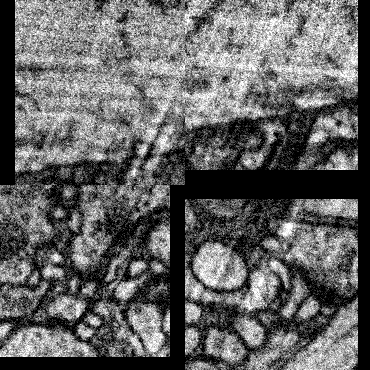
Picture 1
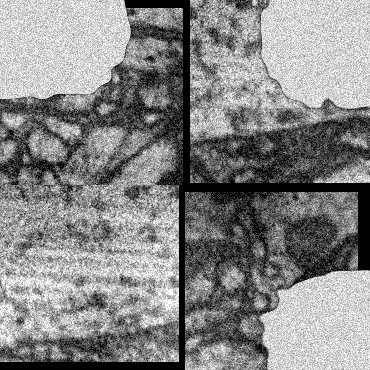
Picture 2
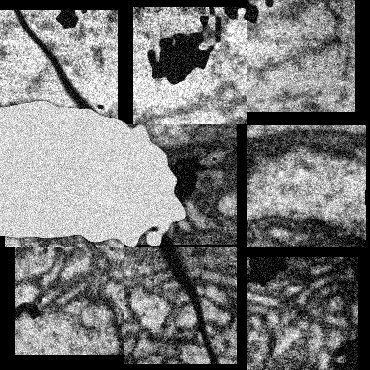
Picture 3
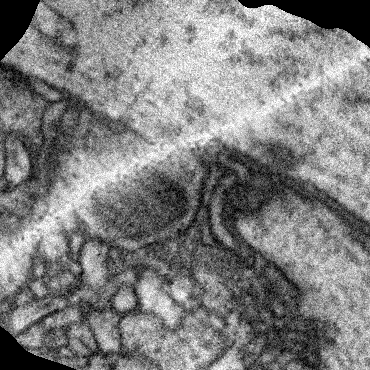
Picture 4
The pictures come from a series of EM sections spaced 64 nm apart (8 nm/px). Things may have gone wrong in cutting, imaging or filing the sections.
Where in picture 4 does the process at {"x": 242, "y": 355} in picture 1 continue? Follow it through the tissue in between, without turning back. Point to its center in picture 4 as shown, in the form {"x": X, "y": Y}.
{"x": 152, "y": 289}

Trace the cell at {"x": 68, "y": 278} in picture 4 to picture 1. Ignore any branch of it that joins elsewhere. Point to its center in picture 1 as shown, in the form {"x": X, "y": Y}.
{"x": 69, "y": 309}

